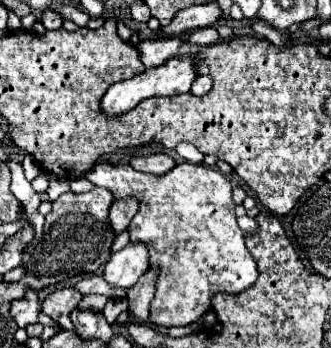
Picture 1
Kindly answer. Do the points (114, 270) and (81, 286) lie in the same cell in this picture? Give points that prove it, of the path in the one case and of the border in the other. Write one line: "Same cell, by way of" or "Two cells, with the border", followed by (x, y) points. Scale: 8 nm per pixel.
Two cells, with the border (101, 274), (101, 276), (104, 278), (104, 281), (107, 282), (108, 285), (111, 285), (114, 289), (125, 289), (126, 291)

